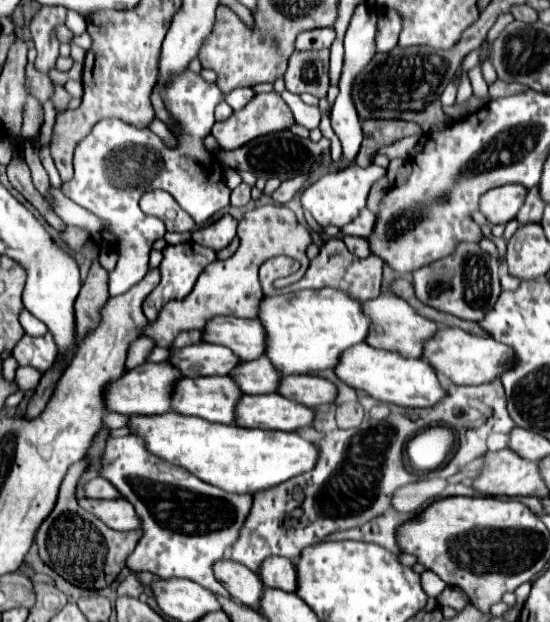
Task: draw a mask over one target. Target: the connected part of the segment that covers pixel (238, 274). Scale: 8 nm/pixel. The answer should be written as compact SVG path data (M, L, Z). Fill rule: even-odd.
M262 205L262 207L254 207L252 211L248 211L238 225L238 237L240 237L240 247L236 249L236 253L228 257L226 261L210 263L202 271L200 279L196 281L194 291L188 297L166 303L158 319L148 323L148 327L144 327L142 331L144 337L150 337L156 347L170 347L178 333L202 329L204 323L212 319L214 315L256 317L260 299L264 297L260 281L258 281L258 269L264 261L272 257L288 255L292 259L298 259L300 271L296 275L302 275L308 269L306 247L312 243L312 237L308 229L300 225L294 213L284 205Z

